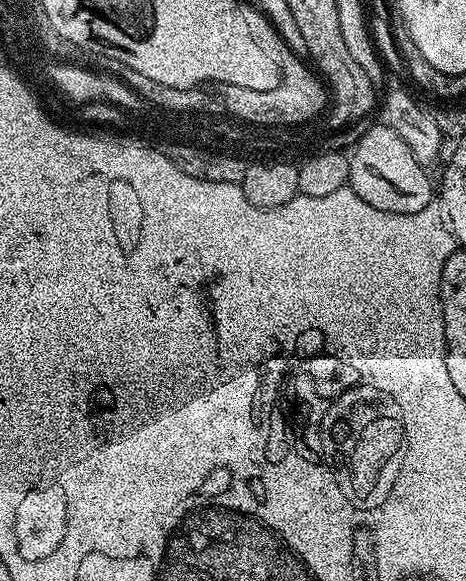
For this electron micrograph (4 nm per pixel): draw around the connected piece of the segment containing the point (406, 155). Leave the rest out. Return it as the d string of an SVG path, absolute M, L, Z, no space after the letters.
M377 124L366 132L353 147L348 159L348 186L366 204L382 208L382 212L413 214L422 212L434 201L434 182L428 179L429 171L414 160L414 152L406 148L406 140L388 126Z

